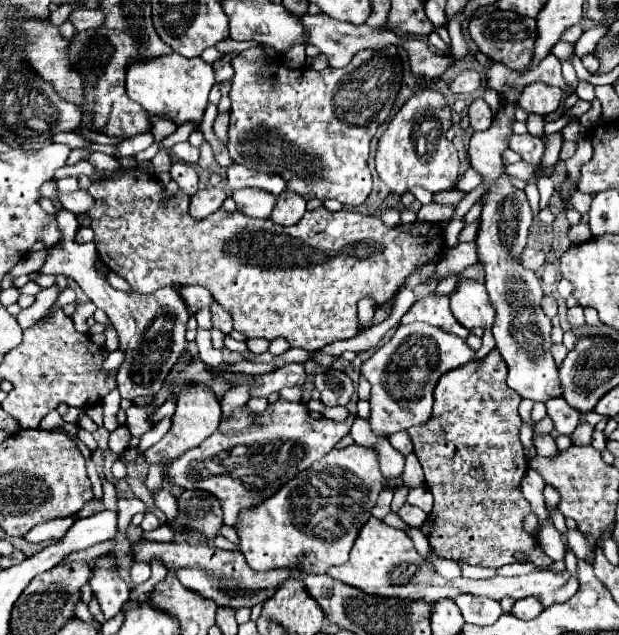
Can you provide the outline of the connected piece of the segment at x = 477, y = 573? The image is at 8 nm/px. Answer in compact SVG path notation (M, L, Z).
M457 561L459 567L461 567L461 575L467 577L467 579L489 579L489 577L495 577L497 571L495 569L485 569L485 567L471 567L463 561Z

